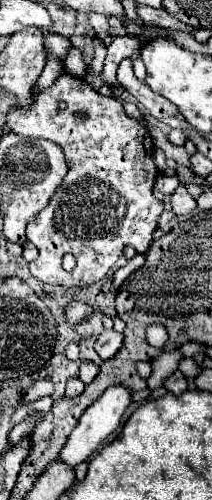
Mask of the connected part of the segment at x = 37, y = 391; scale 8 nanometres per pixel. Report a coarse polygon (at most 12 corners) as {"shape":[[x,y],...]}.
{"shape":[[51,377],[35,381],[27,387],[25,403],[45,395],[53,395]]}

